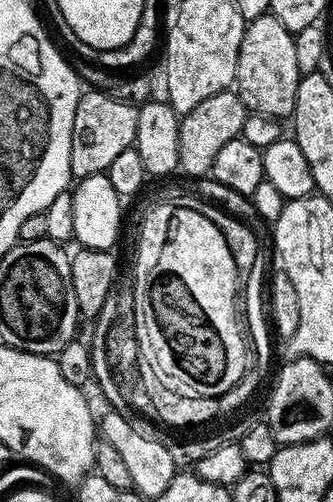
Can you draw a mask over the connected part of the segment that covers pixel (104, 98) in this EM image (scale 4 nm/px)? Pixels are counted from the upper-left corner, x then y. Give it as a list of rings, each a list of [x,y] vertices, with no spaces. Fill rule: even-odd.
[[[88,89],[81,94],[78,109],[74,113],[74,133],[70,141],[73,180],[79,181],[107,172],[110,161],[114,161],[118,153],[126,153],[126,149],[135,144],[136,113],[137,108],[133,104],[114,99],[103,91]]]

